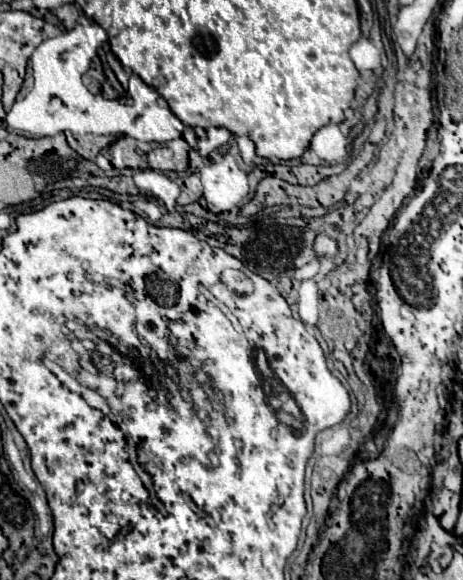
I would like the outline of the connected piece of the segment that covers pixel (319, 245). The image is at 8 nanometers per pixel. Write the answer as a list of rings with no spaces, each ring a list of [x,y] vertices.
[[[319,234],[317,240],[315,240],[315,250],[321,254],[321,256],[335,256],[335,252],[338,252],[337,244],[333,238],[325,236],[325,234]]]

